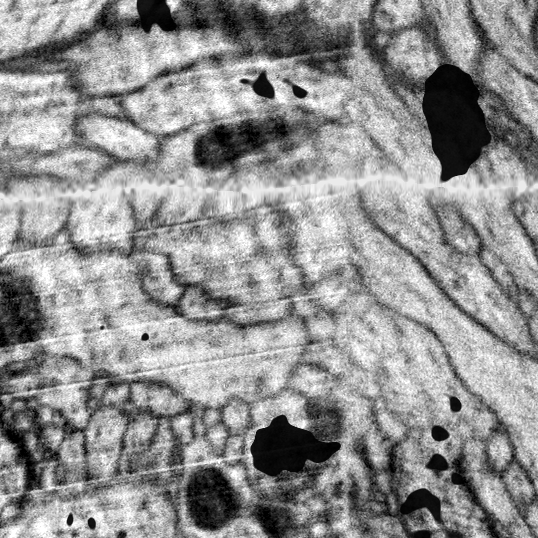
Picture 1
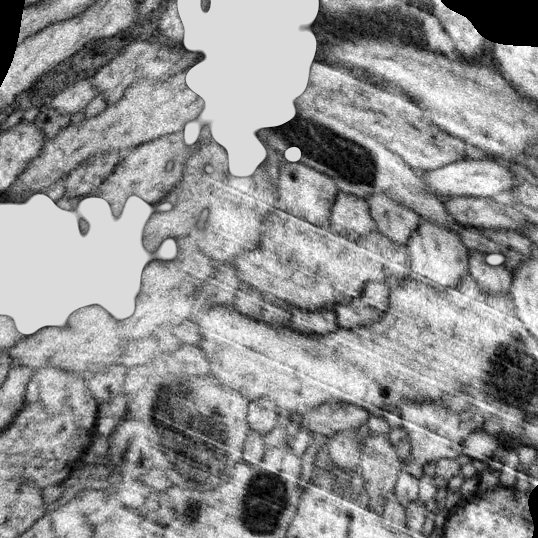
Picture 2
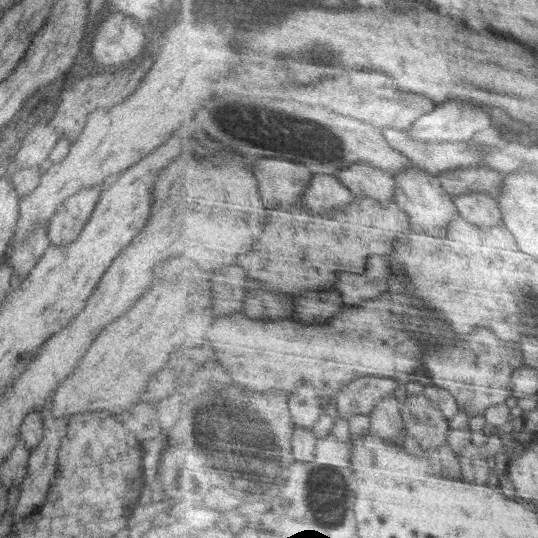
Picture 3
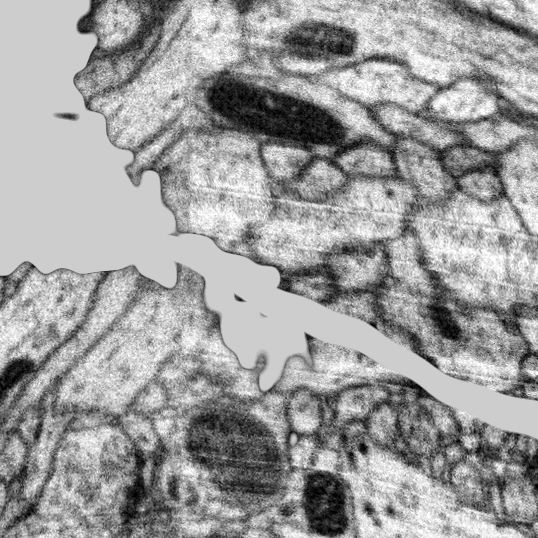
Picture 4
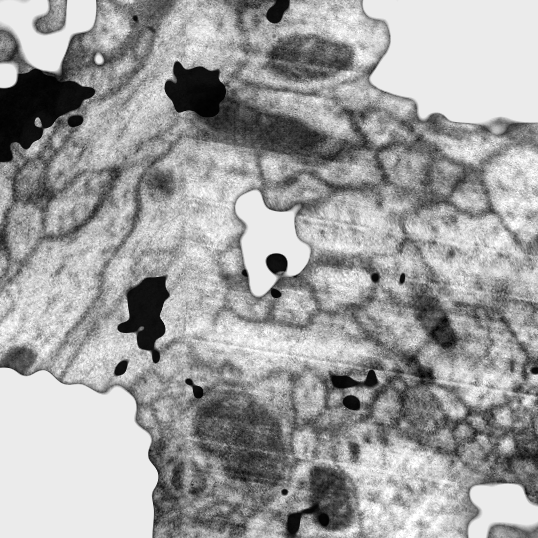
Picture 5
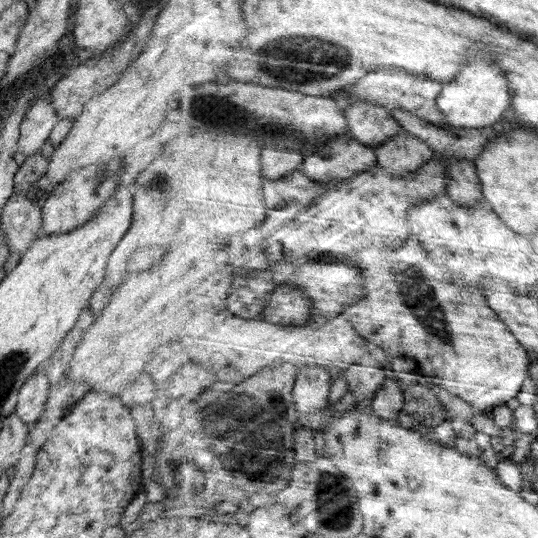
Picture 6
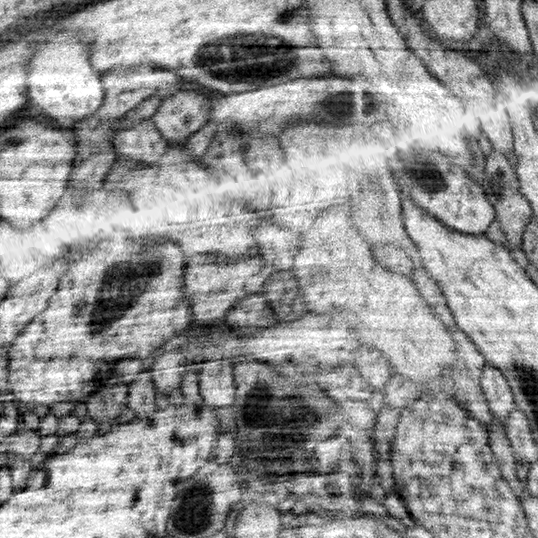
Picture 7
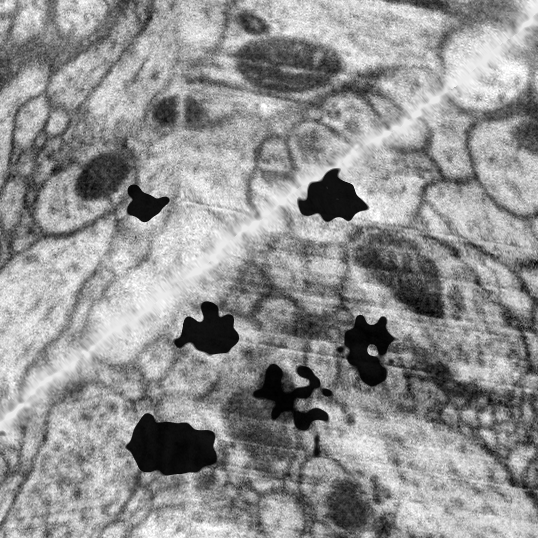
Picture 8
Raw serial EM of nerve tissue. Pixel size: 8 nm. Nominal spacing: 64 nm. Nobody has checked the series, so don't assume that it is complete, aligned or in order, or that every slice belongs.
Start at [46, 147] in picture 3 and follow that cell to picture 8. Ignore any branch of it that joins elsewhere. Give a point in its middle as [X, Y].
[31, 120]

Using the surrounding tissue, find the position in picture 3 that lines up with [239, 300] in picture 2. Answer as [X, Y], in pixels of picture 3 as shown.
[248, 307]

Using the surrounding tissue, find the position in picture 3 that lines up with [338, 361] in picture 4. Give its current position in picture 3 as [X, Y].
[342, 348]

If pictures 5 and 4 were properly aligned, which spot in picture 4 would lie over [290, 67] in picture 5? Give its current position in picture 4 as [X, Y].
[296, 51]

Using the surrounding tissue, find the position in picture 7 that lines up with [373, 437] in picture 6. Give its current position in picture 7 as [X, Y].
[158, 439]

